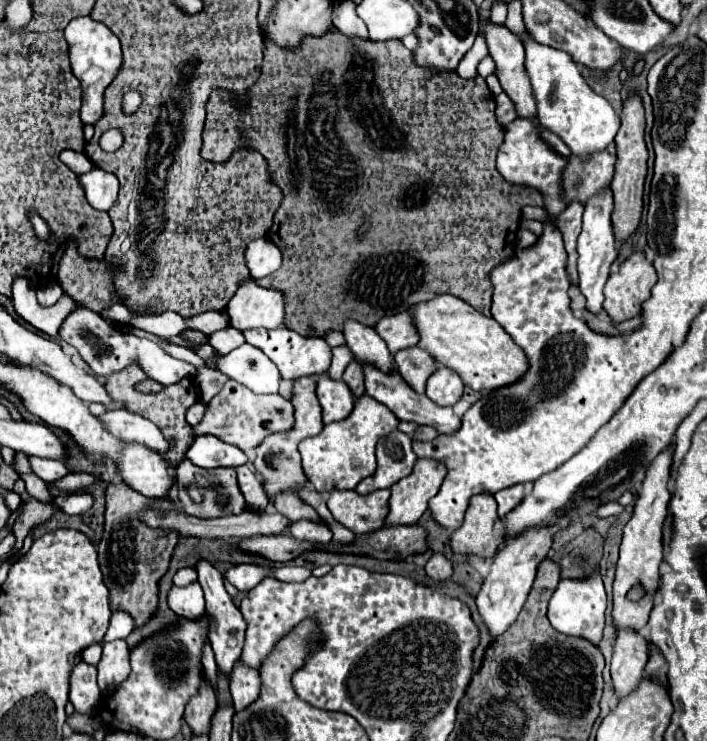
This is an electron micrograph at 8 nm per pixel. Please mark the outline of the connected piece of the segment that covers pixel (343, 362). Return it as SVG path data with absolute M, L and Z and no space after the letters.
M347 344L335 346L331 350L331 354L333 354L333 360L331 360L331 366L329 366L329 376L335 378L335 380L341 380L345 366L353 360L353 354L351 354L351 350L349 350Z

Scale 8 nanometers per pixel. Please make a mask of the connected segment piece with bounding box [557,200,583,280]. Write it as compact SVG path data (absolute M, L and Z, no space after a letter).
M573 200L565 212L559 214L557 218L557 226L563 234L563 240L565 240L565 246L567 246L567 254L569 254L569 260L567 260L567 272L571 274L571 278L575 280L577 278L577 252L575 252L575 242L577 242L577 236L579 236L579 230L581 230L581 214L583 214L583 206L579 200Z

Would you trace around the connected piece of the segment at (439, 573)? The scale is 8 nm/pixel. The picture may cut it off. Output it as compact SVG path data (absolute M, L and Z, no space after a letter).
M433 554L433 556L429 558L429 562L425 564L425 574L427 574L431 580L435 580L435 582L445 582L445 580L449 580L451 572L453 572L453 564L451 564L451 560L447 560L443 554Z

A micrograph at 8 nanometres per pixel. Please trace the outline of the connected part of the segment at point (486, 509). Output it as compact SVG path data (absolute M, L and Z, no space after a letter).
M475 494L469 500L465 522L451 534L453 552L471 552L481 558L493 558L503 540L503 524L497 518L493 494Z

